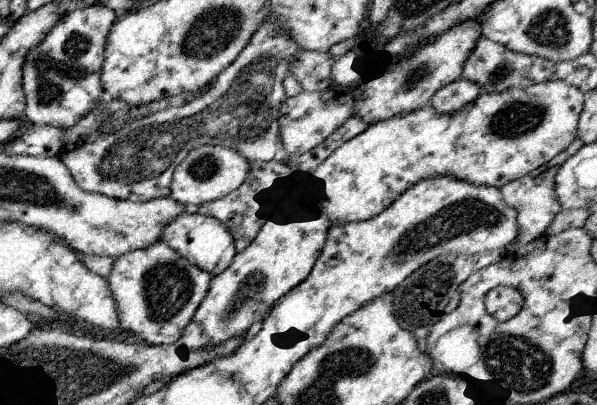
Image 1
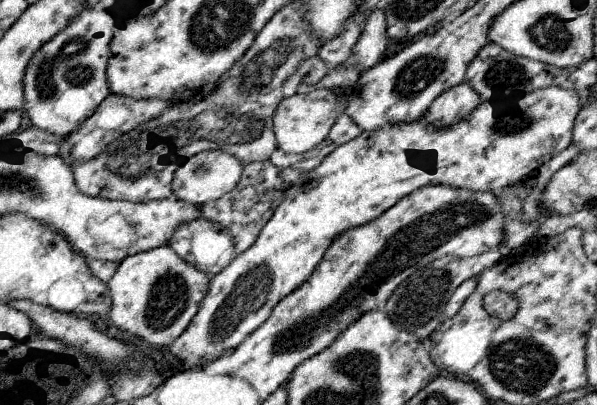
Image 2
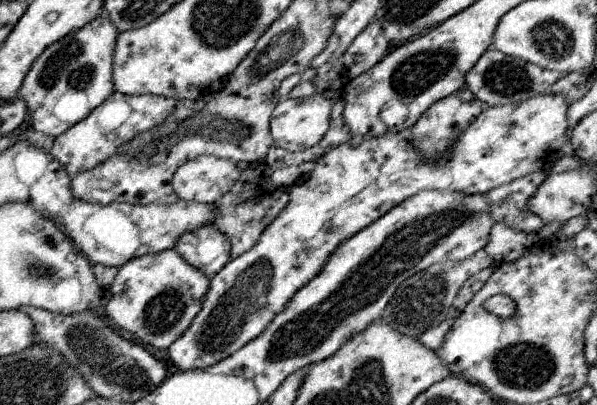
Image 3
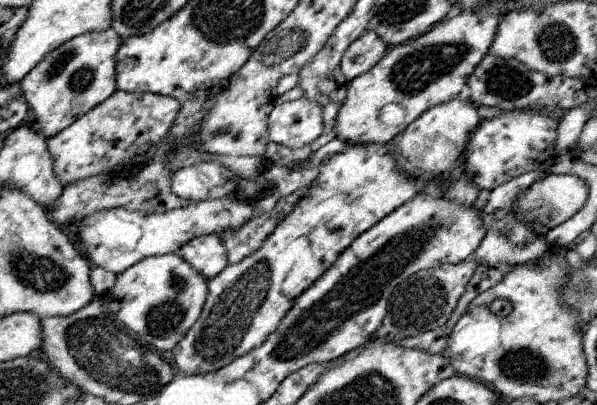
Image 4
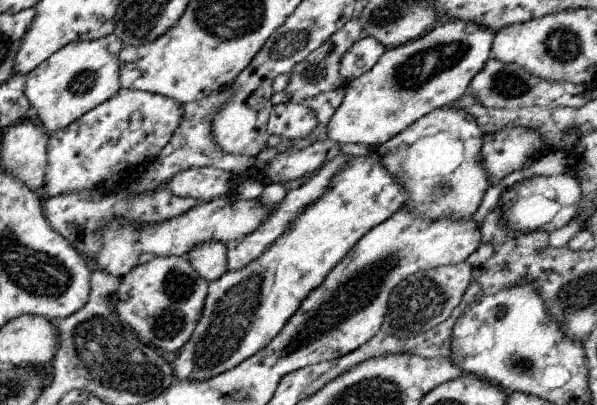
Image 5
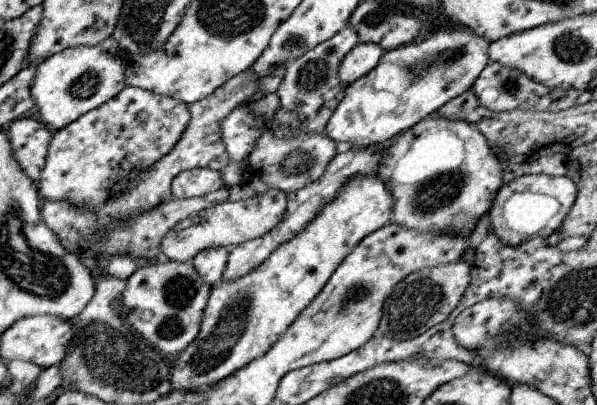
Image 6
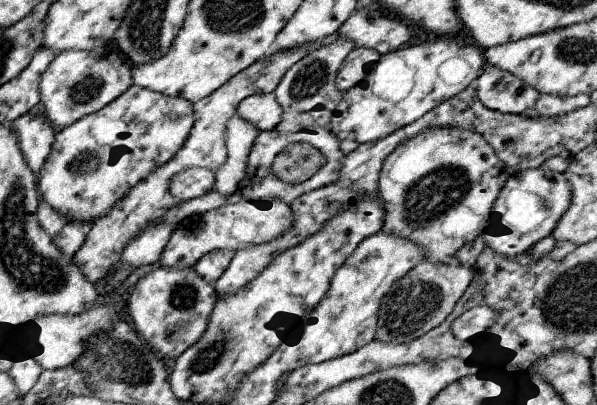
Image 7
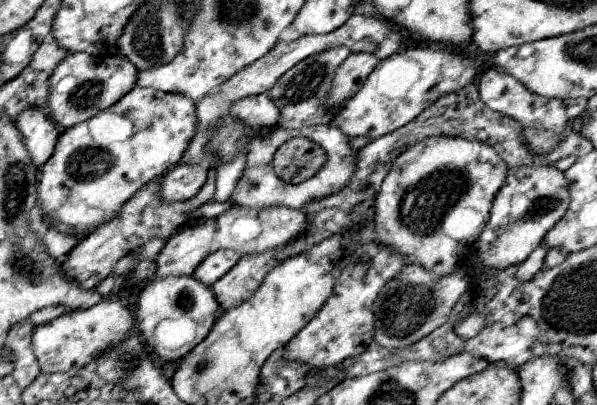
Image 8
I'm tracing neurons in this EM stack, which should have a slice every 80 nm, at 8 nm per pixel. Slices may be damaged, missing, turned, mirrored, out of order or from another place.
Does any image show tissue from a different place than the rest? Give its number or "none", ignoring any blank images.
none

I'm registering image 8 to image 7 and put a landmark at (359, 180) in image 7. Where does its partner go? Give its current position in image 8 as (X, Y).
(359, 180)

